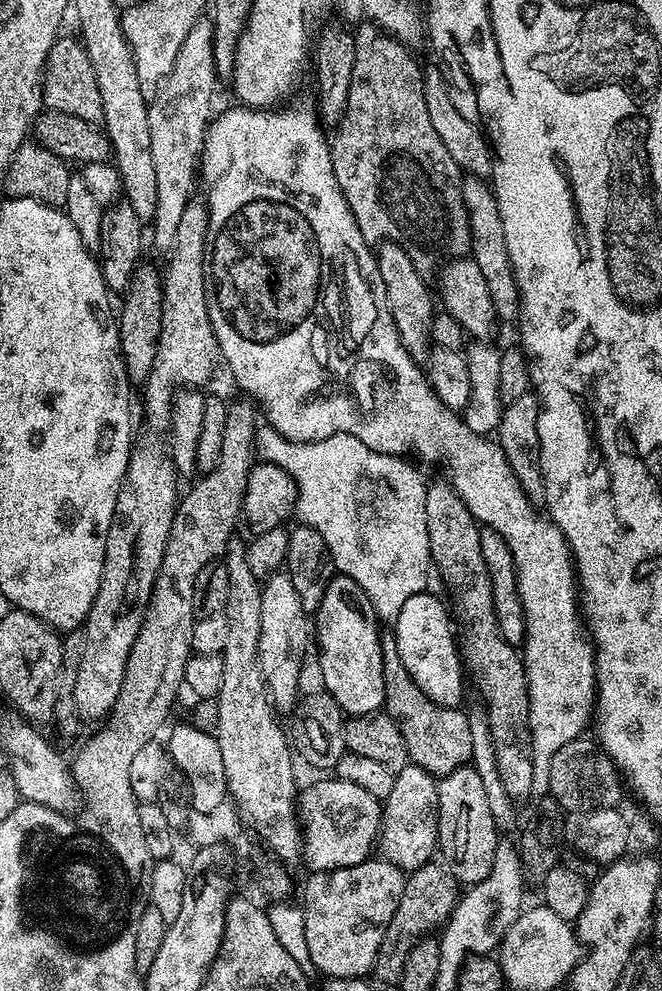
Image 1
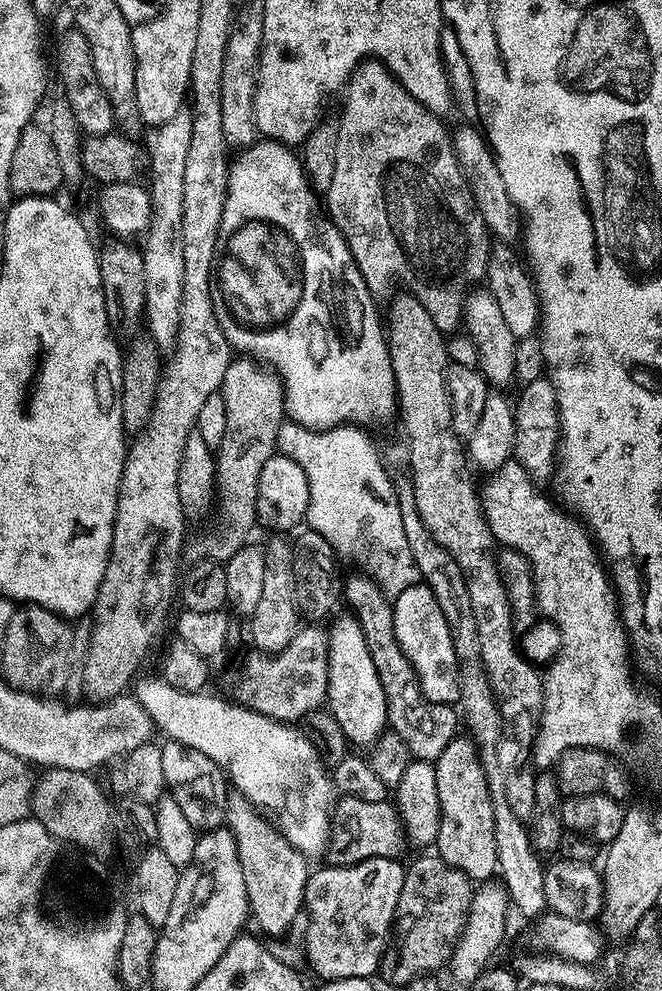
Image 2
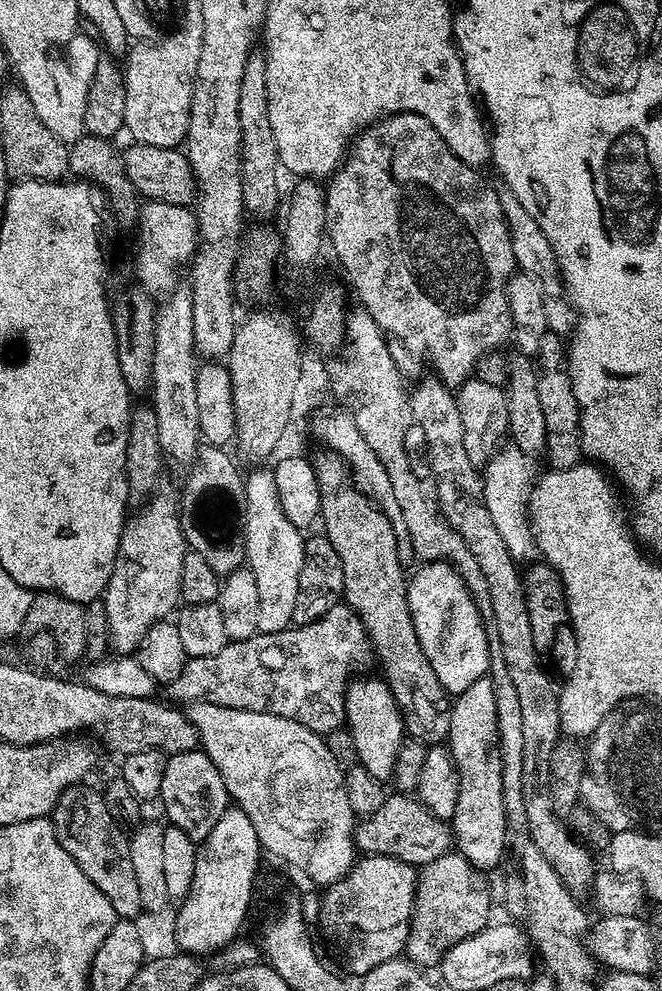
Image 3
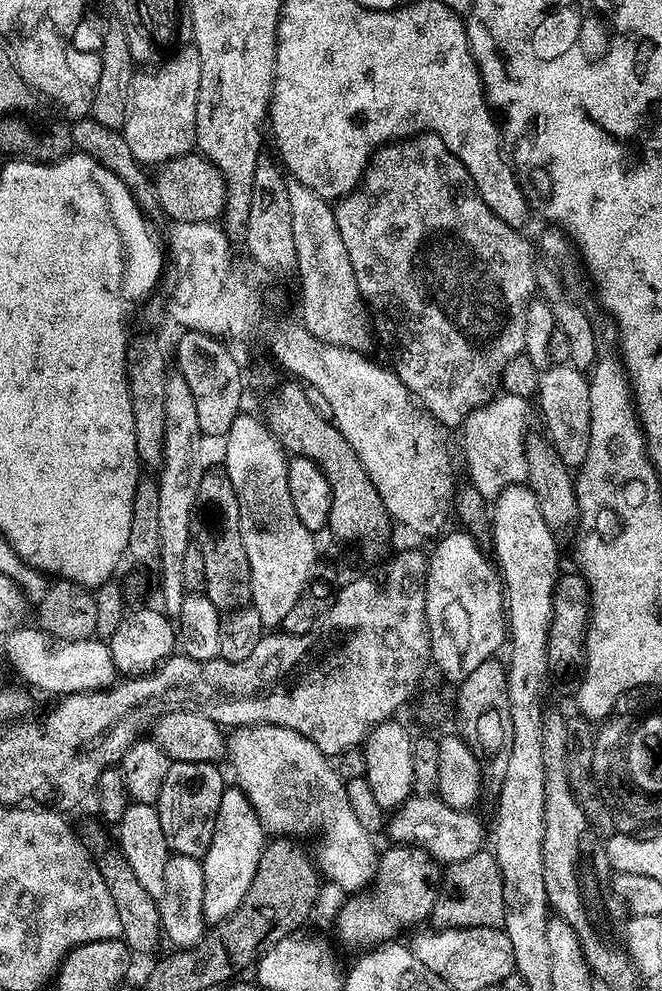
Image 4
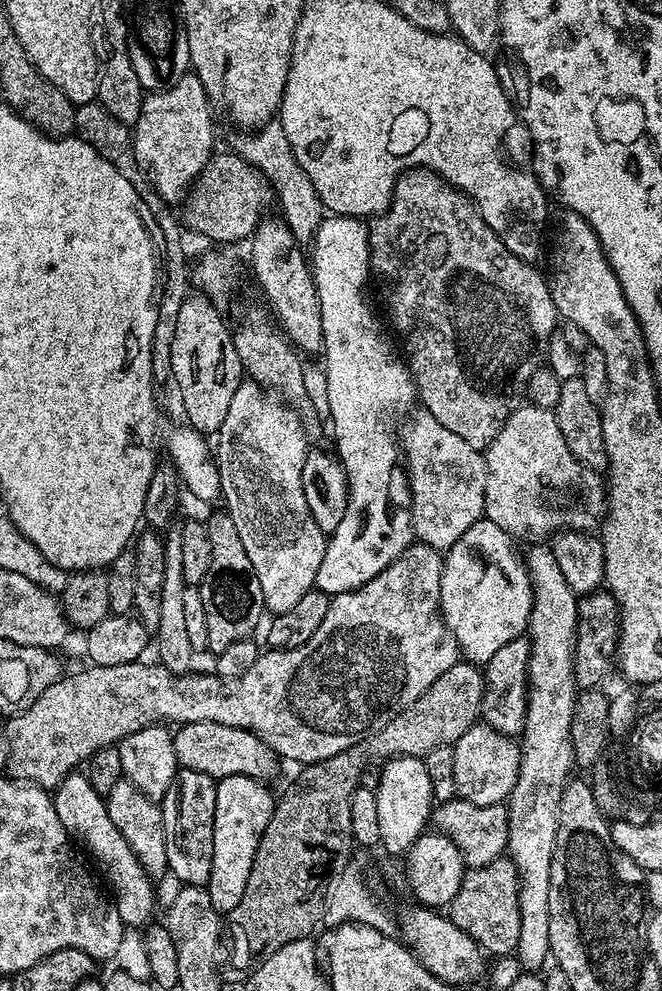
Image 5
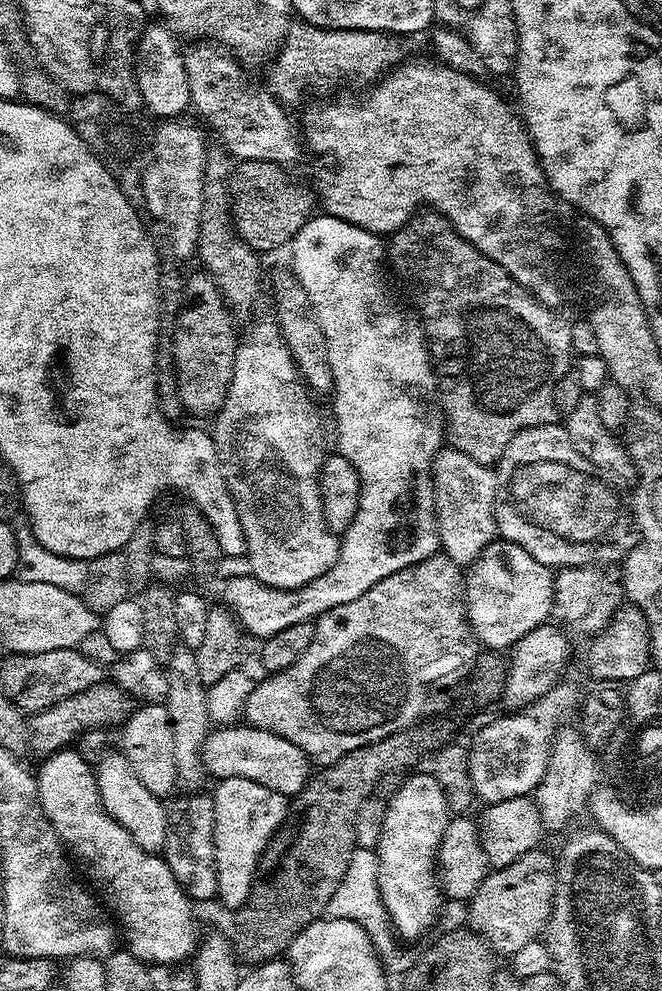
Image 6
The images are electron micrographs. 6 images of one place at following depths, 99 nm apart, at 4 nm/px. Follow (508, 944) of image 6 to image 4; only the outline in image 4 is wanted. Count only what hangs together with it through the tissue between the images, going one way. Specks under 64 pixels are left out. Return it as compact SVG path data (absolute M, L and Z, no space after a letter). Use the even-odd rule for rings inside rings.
M482 850L478 854L470 854L470 858L462 858L462 862L454 862L443 869L440 882L440 893L434 902L434 910L430 917L437 929L442 928L495 928L504 923L504 895L502 894L502 870L498 866L495 855L491 851Z

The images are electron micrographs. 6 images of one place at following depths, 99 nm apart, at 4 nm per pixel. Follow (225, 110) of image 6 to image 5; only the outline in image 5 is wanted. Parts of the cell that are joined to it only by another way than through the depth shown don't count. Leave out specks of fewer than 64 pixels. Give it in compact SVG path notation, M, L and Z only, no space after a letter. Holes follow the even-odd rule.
M271 122L244 135L248 136L242 137L234 145L236 155L249 160L267 178L273 197L278 204L280 200L280 208L284 211L282 219L296 239L301 242L311 241L318 226L326 219L326 209L318 198L318 190L314 190L314 182L310 182L310 178L306 178L306 170L298 166L298 158L294 158L294 150L290 150L290 142L286 142L286 130L282 130L278 122Z

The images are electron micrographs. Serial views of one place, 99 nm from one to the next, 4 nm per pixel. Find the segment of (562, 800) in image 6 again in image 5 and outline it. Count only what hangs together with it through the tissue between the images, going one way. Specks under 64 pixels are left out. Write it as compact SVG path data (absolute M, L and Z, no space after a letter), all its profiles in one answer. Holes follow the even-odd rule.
M536 542L531 545L533 548L529 550L528 556L526 552L526 567L528 577L532 583L532 609L530 610L530 618L526 629L527 639L532 645L532 653L528 659L528 705L526 706L526 718L524 722L524 730L522 739L519 741L520 746L520 769L518 770L518 782L514 782L512 793L508 795L506 807L508 810L508 846L507 855L514 862L516 872L520 876L520 889L518 890L518 910L520 911L520 929L518 930L518 946L514 953L515 957L520 961L521 969L529 972L539 973L540 967L544 964L544 959L549 959L548 938L550 936L549 920L550 920L550 862L554 858L554 842L556 841L556 831L558 830L558 818L560 817L560 799L566 785L569 784L570 777L574 772L574 763L571 748L571 716L574 714L576 697L578 689L576 679L574 678L574 658L573 652L576 651L576 626L578 623L578 597L576 593L570 590L570 586L566 586L566 578L562 578L562 570L558 570L558 561L555 560L551 547L545 546L543 543Z

